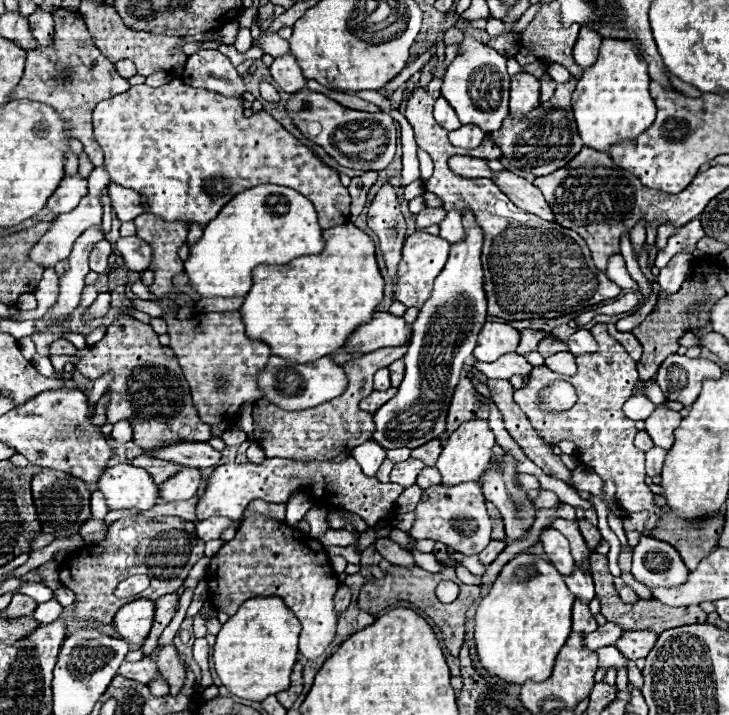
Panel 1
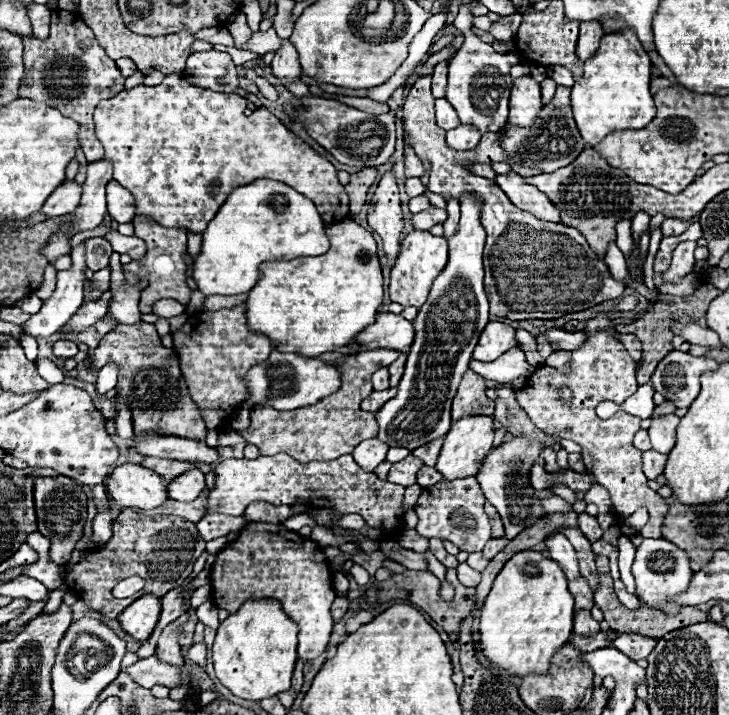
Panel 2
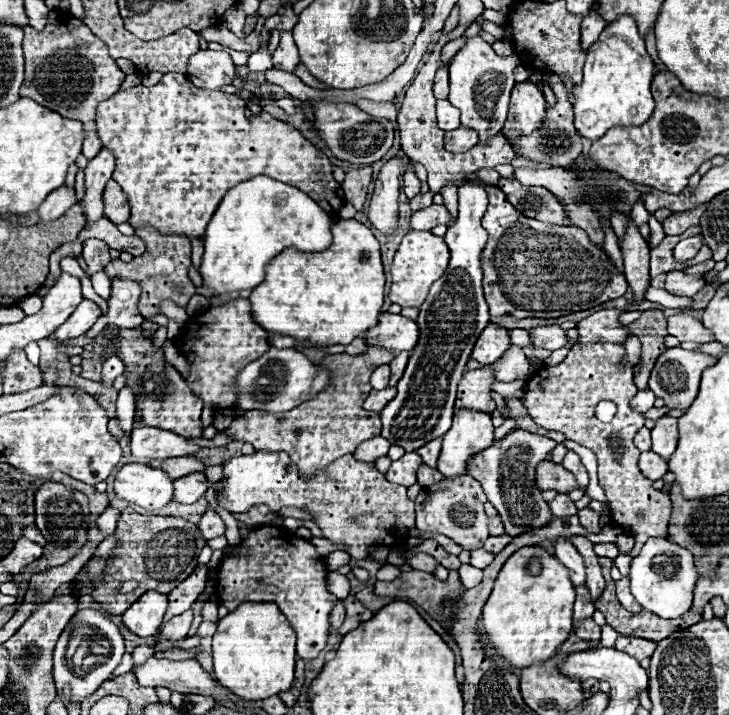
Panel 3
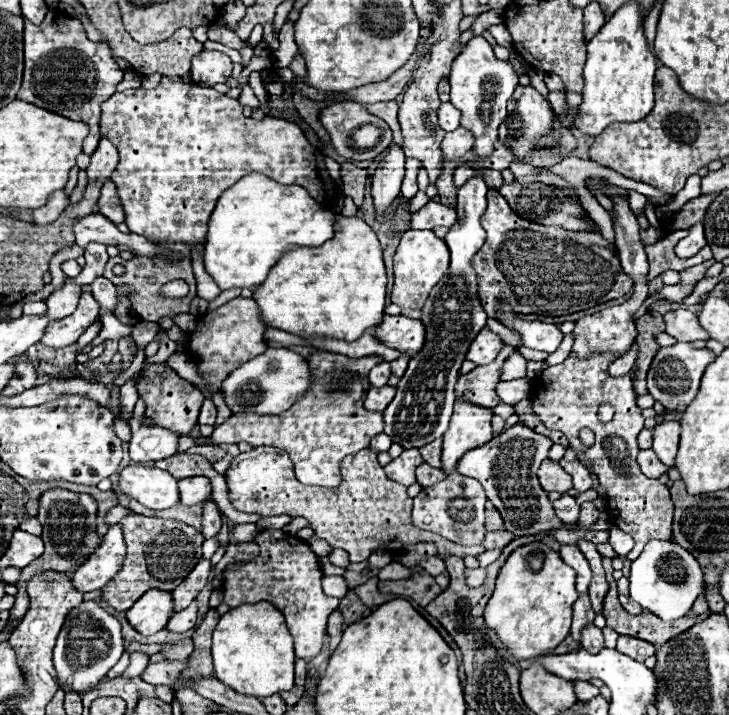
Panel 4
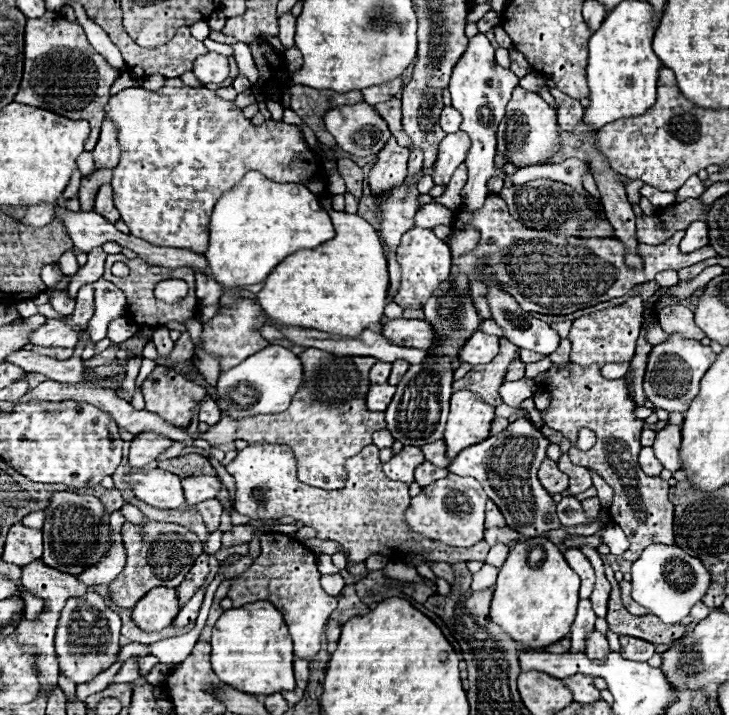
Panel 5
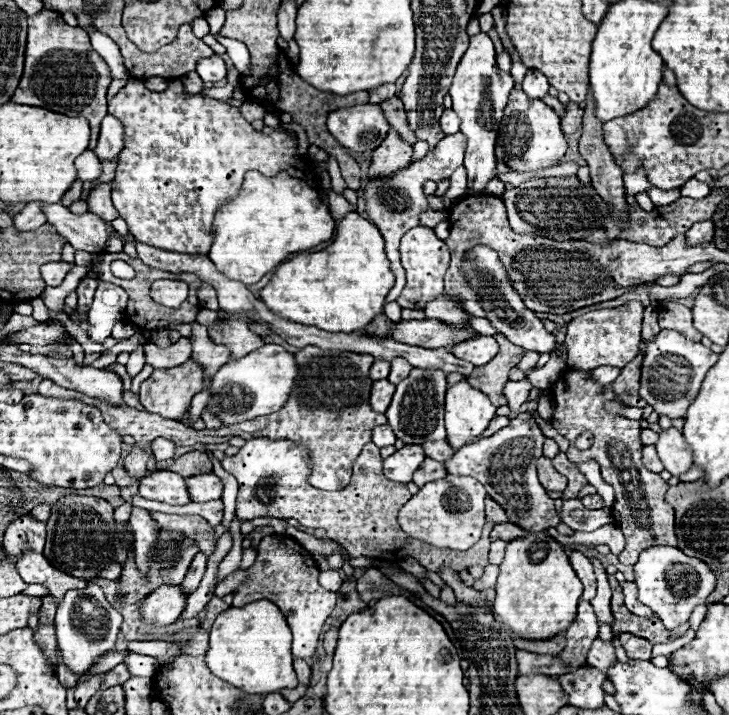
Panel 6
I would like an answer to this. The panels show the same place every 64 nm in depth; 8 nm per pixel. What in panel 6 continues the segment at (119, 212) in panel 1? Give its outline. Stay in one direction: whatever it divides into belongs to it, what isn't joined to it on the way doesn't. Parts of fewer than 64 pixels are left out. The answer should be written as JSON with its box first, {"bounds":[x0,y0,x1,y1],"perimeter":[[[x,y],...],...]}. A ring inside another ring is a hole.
{"bounds":[88,184,118,222],"perimeter":[[[100,184],[88,194],[88,210],[100,216],[104,222],[112,222],[114,218],[118,218],[116,208],[110,200],[110,184]]]}

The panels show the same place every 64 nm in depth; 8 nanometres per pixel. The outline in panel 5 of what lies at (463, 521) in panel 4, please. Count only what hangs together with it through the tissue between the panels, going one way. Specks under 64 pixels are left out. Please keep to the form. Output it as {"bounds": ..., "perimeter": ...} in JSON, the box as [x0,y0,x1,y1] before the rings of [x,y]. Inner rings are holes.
{"bounds":[404,474,488,548],"perimeter":[[[448,474],[442,480],[436,480],[434,484],[422,488],[418,496],[412,498],[410,506],[404,512],[404,520],[410,530],[458,548],[470,548],[478,544],[484,538],[484,502],[488,496],[484,494],[480,482],[466,476]]]}

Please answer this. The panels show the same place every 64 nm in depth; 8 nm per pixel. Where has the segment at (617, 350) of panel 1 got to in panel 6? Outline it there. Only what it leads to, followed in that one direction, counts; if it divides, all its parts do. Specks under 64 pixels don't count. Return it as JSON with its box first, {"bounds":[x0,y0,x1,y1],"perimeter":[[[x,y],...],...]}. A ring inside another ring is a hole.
{"bounds":[552,370,678,566],"perimeter":[[[566,370],[552,384],[552,400],[554,400],[554,416],[552,426],[568,438],[572,444],[566,450],[570,462],[584,462],[594,458],[600,464],[602,478],[614,488],[616,504],[612,506],[612,514],[616,524],[622,528],[626,536],[626,548],[620,554],[620,562],[624,566],[634,566],[638,562],[640,552],[650,546],[678,546],[674,532],[674,508],[664,502],[664,494],[668,490],[668,482],[660,478],[660,474],[648,472],[642,464],[642,442],[640,442],[640,424],[638,420],[628,420],[624,416],[608,414],[604,410],[606,400],[618,400],[612,392],[612,386],[598,386],[590,372],[582,370]],[[582,432],[592,432],[594,440],[588,450],[578,450],[574,446],[576,438]]]}

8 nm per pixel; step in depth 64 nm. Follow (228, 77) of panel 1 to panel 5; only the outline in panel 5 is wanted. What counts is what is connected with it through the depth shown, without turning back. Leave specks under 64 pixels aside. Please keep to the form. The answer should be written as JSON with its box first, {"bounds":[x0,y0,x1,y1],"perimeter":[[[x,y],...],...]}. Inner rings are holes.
{"bounds":[194,52,228,84],"perimeter":[[[216,52],[204,54],[194,62],[194,74],[202,84],[220,84],[228,78],[228,58]]]}

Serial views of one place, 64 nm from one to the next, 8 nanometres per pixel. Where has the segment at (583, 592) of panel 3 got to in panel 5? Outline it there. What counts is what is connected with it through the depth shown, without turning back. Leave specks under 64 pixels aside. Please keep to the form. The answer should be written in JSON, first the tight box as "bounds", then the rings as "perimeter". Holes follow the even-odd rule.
{"bounds":[568,600,596,654],"perimeter":[[[580,600],[580,602],[578,602],[576,620],[574,620],[572,630],[570,630],[570,634],[568,634],[568,638],[572,640],[572,650],[570,650],[570,654],[584,652],[586,636],[594,630],[594,622],[596,622],[596,614],[592,612],[590,600]]]}

